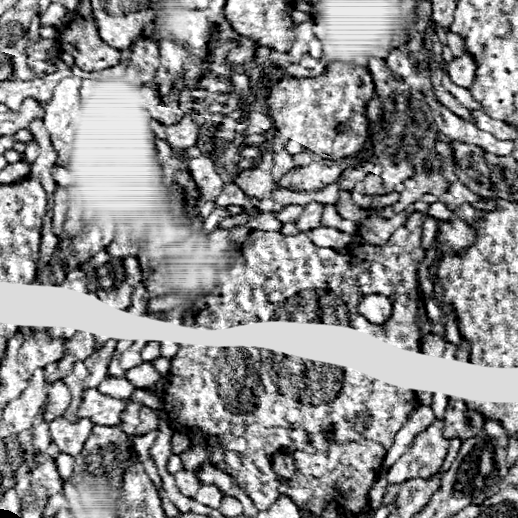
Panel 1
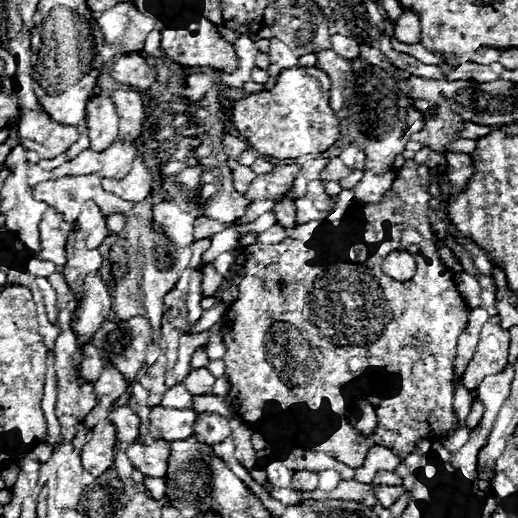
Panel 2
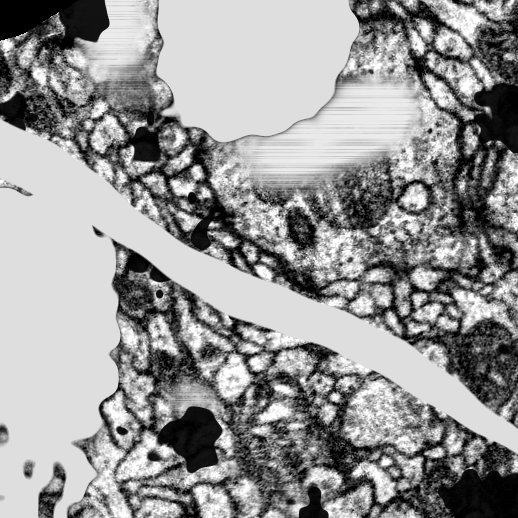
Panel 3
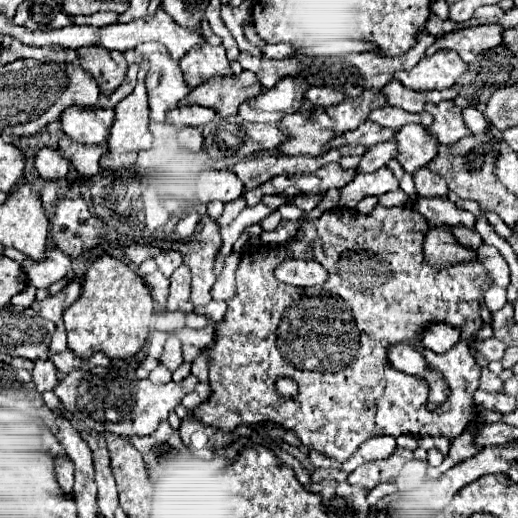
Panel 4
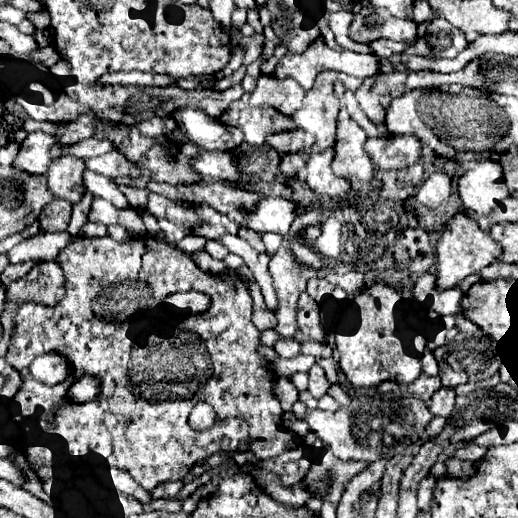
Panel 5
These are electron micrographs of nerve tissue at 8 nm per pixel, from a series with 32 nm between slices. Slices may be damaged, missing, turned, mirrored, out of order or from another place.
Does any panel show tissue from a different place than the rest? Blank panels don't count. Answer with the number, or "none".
none

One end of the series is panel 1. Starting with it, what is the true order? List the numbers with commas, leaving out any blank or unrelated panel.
1, 2, 3, 5, 4

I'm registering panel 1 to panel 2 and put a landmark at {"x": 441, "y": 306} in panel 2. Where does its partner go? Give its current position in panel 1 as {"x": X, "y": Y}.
{"x": 393, "y": 395}

